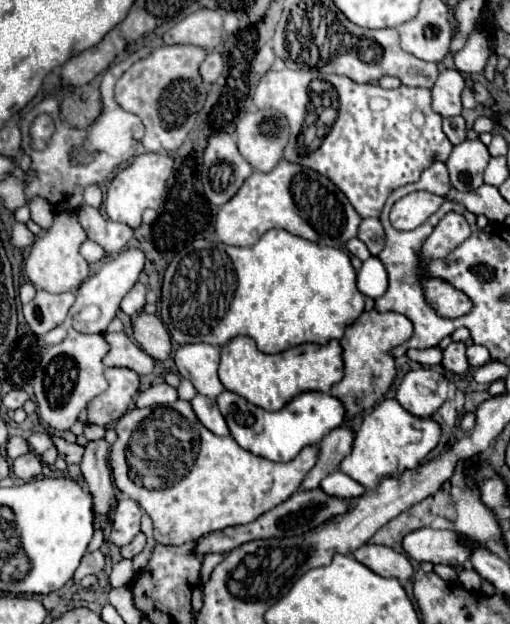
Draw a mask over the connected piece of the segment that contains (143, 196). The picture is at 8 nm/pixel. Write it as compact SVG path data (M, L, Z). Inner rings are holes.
M142 153L132 159L128 167L122 167L110 181L104 195L104 209L112 221L128 223L130 227L140 225L140 217L146 209L158 209L166 197L166 179L170 177L174 159L168 153Z

